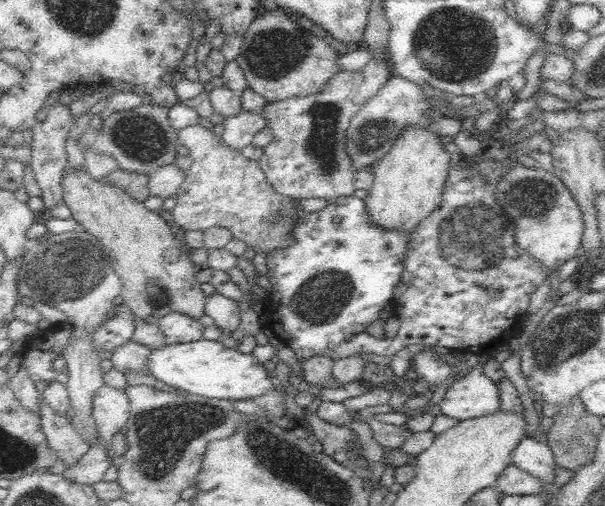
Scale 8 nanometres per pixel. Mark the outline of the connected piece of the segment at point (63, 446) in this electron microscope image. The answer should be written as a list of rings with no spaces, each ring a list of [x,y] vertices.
[[[42,398],[40,401],[41,428],[49,446],[55,451],[57,461],[64,465],[64,471],[74,467],[89,450],[70,419],[58,415]]]

